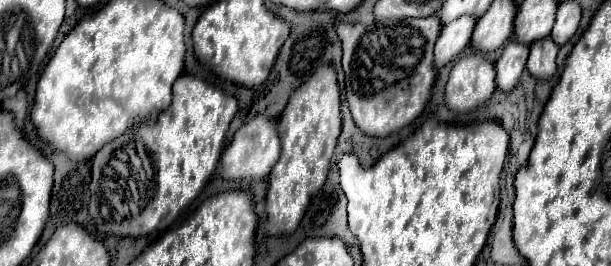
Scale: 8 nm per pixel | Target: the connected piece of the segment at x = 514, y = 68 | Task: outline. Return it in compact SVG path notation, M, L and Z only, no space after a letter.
M508 41L502 57L496 61L496 85L500 91L508 93L516 87L522 71L526 69L528 59L528 45L518 41Z

